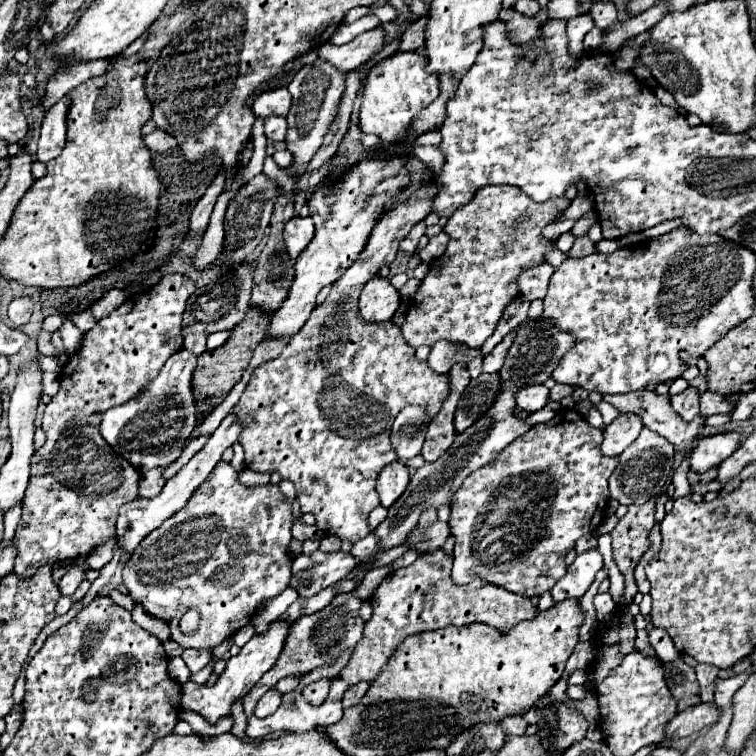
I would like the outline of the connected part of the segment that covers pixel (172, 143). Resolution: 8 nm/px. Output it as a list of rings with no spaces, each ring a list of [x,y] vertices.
[[[158,128],[154,132],[150,132],[150,134],[144,136],[144,144],[154,154],[164,154],[164,152],[168,152],[168,150],[172,150],[172,148],[178,146],[178,142],[170,134],[166,134],[166,132],[158,130]]]

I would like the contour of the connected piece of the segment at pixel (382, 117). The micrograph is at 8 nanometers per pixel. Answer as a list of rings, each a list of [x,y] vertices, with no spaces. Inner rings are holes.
[[[396,52],[372,66],[366,76],[360,106],[360,128],[366,134],[376,134],[384,144],[402,142],[410,134],[414,116],[420,114],[428,104],[432,104],[438,94],[438,76],[426,70],[426,58],[418,52]]]

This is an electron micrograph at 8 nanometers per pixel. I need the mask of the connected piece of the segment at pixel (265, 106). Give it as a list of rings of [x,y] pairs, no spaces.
[[[276,88],[272,92],[264,92],[260,94],[254,104],[252,104],[252,110],[256,116],[262,116],[262,118],[268,118],[268,116],[286,116],[288,110],[292,106],[292,96],[286,88]]]

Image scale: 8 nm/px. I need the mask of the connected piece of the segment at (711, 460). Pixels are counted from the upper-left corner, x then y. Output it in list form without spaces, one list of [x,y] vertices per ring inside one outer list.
[[[722,432],[700,438],[698,446],[690,456],[690,468],[694,472],[706,472],[708,468],[718,466],[722,460],[726,460],[738,446],[740,446],[738,432]]]

